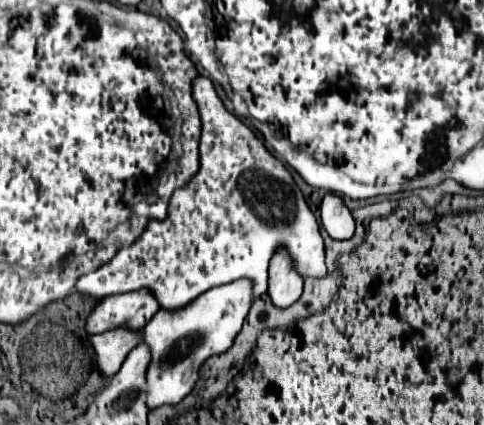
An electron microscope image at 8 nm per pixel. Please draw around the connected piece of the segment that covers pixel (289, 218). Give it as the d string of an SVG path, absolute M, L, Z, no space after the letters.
M198 75L192 81L192 97L198 105L202 121L202 133L198 143L198 173L190 179L184 189L179 188L172 193L166 219L148 221L144 233L130 247L122 247L120 251L116 251L110 263L100 267L102 271L82 275L76 281L76 291L80 295L88 299L102 299L106 295L128 293L136 287L148 287L156 295L160 307L166 309L166 305L180 307L182 303L190 303L198 297L198 293L204 293L214 285L232 283L236 279L250 279L254 297L260 297L266 293L268 261L274 257L278 249L288 251L294 269L302 279L320 279L328 271L324 263L324 241L318 231L316 217L308 209L302 191L296 189L296 183L292 181L286 167L268 153L264 143L240 119L226 111L208 77Z

